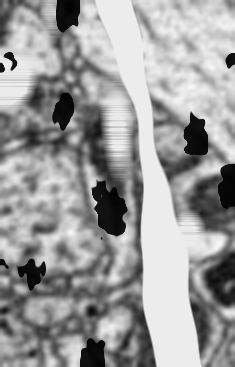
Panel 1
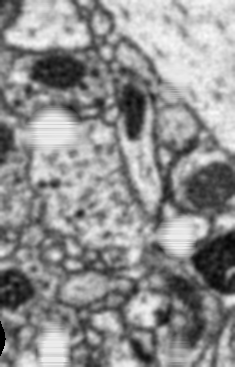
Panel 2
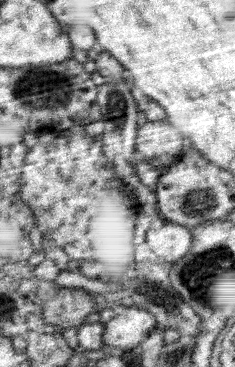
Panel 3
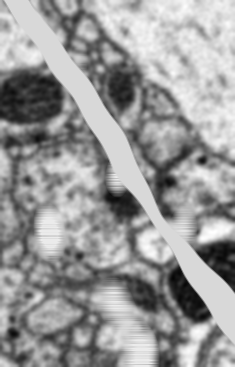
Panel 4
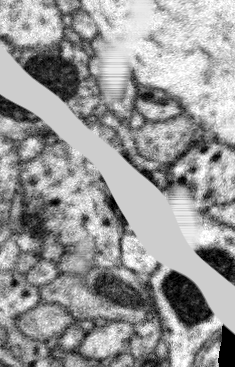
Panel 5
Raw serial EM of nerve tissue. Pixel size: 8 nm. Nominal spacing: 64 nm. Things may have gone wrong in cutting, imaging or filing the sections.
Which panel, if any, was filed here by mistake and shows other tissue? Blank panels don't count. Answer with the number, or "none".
none

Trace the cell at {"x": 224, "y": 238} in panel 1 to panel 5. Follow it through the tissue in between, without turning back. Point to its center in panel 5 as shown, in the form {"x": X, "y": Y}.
{"x": 139, "y": 254}

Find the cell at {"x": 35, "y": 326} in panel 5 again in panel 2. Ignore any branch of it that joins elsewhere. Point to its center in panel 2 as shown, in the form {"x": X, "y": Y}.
{"x": 90, "y": 286}

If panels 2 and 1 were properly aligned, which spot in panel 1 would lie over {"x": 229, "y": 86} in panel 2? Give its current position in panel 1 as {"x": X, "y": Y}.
{"x": 225, "y": 103}

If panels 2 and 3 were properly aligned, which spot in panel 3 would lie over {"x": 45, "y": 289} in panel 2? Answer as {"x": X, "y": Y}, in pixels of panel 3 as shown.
{"x": 36, "y": 306}

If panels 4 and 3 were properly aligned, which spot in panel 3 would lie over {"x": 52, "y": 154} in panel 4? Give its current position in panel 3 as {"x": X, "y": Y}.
{"x": 65, "y": 144}

